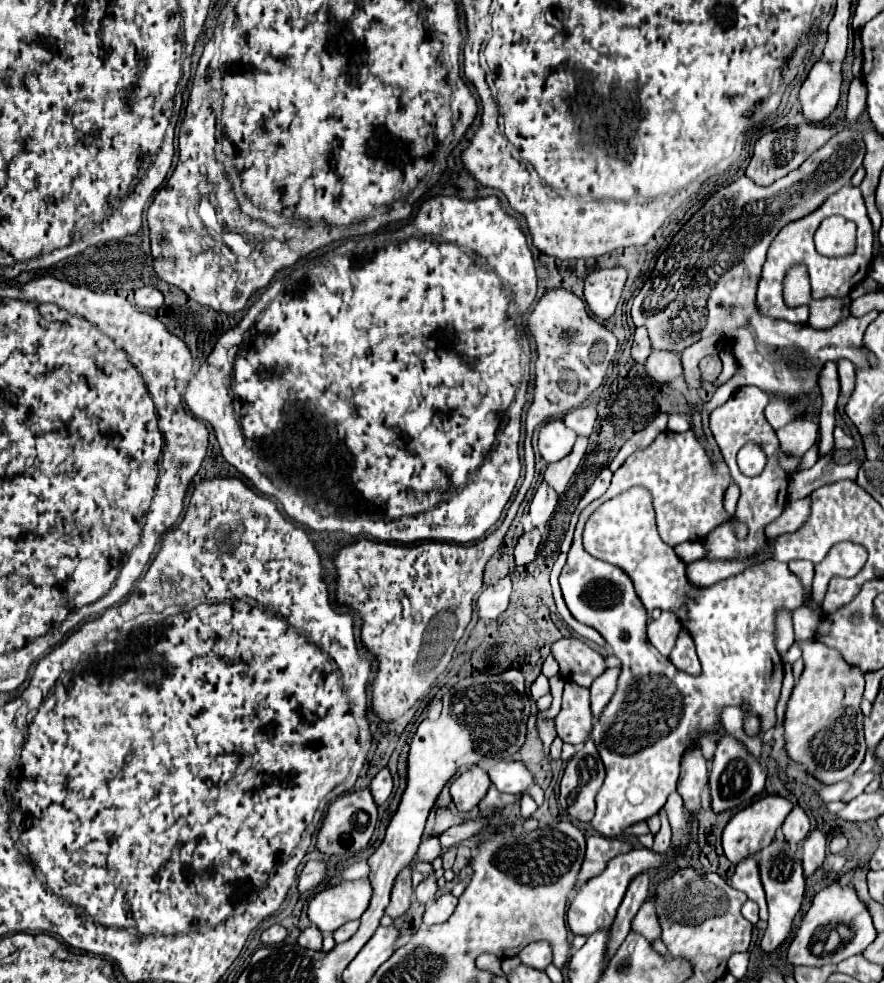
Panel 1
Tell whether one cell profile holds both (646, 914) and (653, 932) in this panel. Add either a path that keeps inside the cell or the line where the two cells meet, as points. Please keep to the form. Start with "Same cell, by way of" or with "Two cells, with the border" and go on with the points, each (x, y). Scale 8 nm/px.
Same cell, by way of (645, 923)

